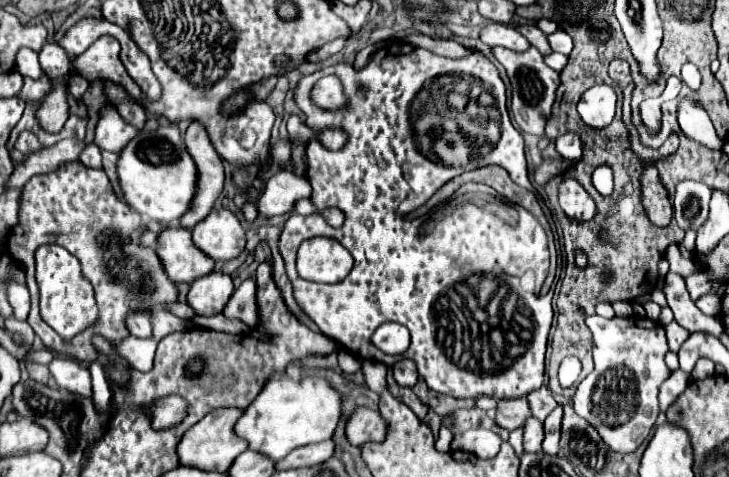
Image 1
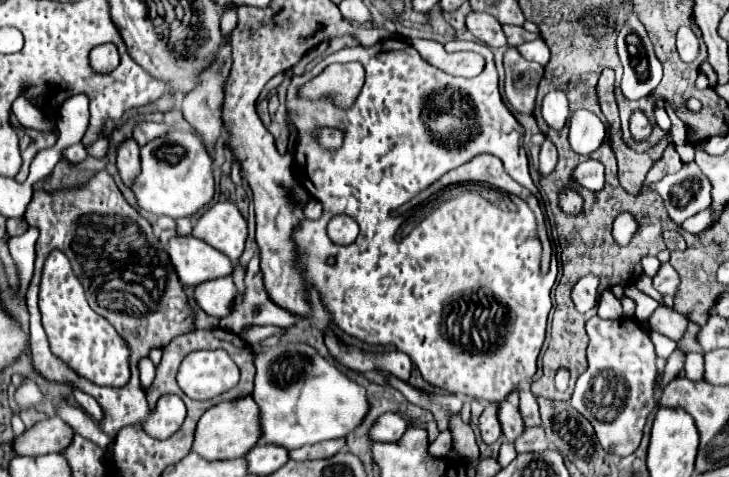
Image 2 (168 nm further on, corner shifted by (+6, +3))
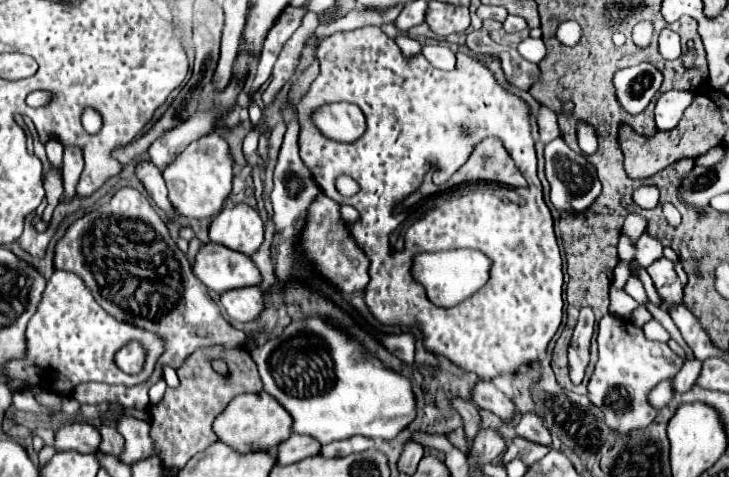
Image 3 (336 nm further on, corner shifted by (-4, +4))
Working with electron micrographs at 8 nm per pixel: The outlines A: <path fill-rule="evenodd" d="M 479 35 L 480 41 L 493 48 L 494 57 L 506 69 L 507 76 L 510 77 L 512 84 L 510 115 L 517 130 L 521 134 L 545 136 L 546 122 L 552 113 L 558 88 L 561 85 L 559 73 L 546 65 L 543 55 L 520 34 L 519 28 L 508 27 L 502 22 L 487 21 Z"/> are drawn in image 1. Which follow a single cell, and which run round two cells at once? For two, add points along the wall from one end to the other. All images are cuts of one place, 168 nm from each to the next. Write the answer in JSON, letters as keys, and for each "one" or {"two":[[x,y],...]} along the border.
{"A":{"two":[[531,46],[522,52],[498,45],[492,47]]}}

